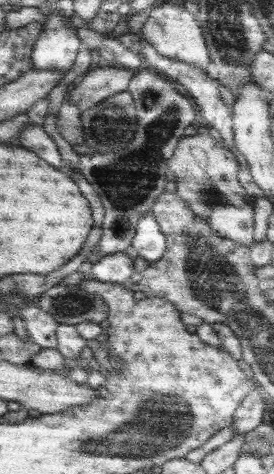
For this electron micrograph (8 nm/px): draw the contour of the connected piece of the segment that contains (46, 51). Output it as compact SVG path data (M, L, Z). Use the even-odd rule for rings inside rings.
M63 16L47 18L45 32L39 36L35 52L33 52L33 66L41 72L57 72L69 74L73 66L77 66L77 56L83 42L77 38L77 30L69 24Z

